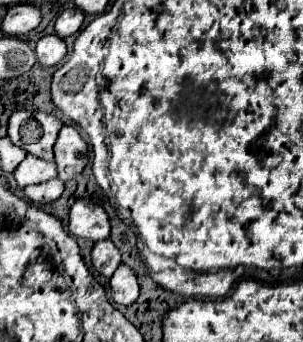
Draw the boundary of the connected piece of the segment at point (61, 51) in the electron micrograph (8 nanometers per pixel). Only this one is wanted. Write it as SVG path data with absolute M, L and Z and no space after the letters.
M56 34L44 36L36 44L36 56L42 66L56 66L66 56L66 44Z

